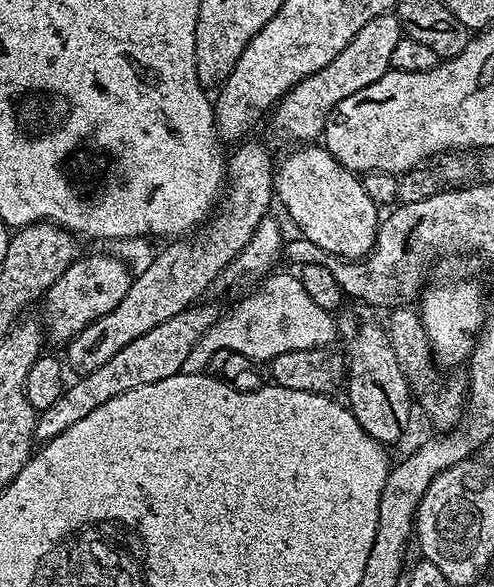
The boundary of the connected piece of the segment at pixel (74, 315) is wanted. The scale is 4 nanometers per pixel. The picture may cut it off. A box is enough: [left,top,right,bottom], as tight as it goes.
[43,253,130,341]

